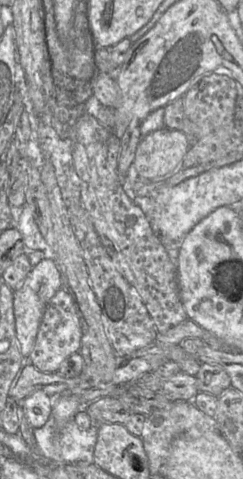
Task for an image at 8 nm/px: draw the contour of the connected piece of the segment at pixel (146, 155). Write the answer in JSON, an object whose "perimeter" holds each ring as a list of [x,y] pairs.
{"perimeter":[[[166,128],[153,131],[139,142],[133,161],[134,169],[139,177],[147,179],[172,175],[190,145],[182,131]]]}

